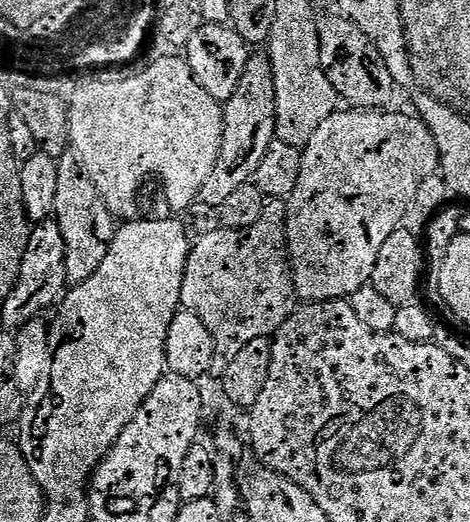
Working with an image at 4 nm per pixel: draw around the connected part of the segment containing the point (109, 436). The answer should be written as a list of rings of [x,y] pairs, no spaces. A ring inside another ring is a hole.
[[[138,218],[122,223],[113,233],[113,241],[107,250],[107,258],[103,258],[99,270],[95,270],[95,274],[91,274],[91,278],[87,278],[87,282],[72,285],[64,293],[59,304],[61,309],[58,310],[57,317],[51,320],[49,329],[49,364],[65,364],[65,372],[71,370],[77,388],[81,388],[81,406],[79,406],[79,410],[81,410],[81,476],[86,481],[92,477],[93,470],[100,466],[101,460],[109,452],[112,444],[117,441],[119,434],[123,434],[127,422],[131,422],[131,418],[135,418],[135,414],[139,410],[139,406],[143,406],[147,394],[151,394],[151,390],[155,388],[157,383],[161,381],[162,376],[166,375],[167,372],[165,367],[167,330],[171,326],[175,314],[181,308],[183,274],[185,273],[185,263],[189,257],[191,247],[191,236],[185,233],[184,226],[177,221],[180,219],[169,219],[173,220],[144,220],[144,218]]]

